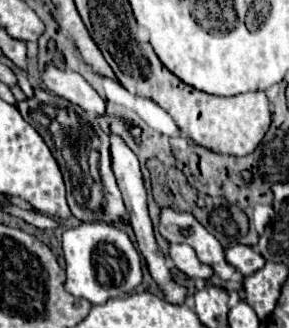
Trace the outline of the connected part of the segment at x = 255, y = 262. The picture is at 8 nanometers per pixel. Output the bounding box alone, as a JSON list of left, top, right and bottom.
[225,245,265,277]

